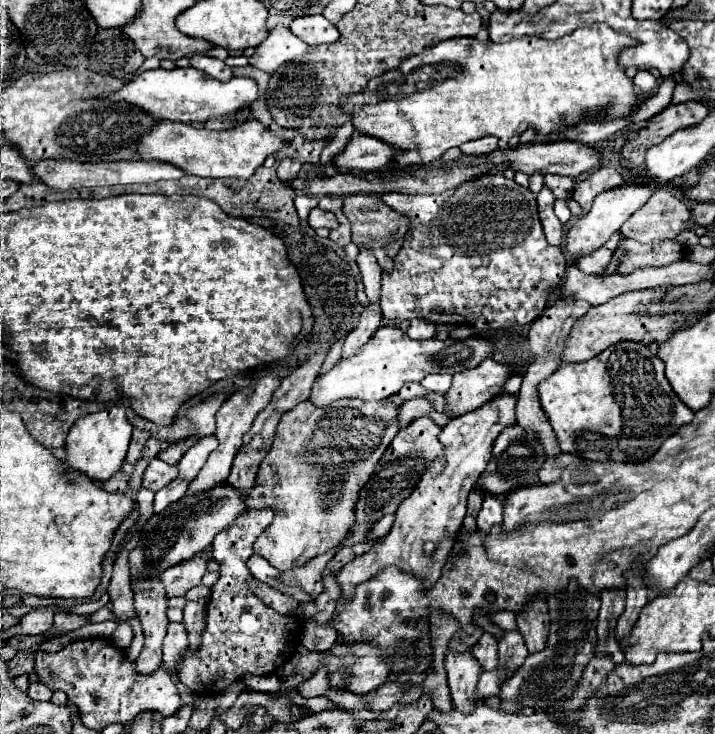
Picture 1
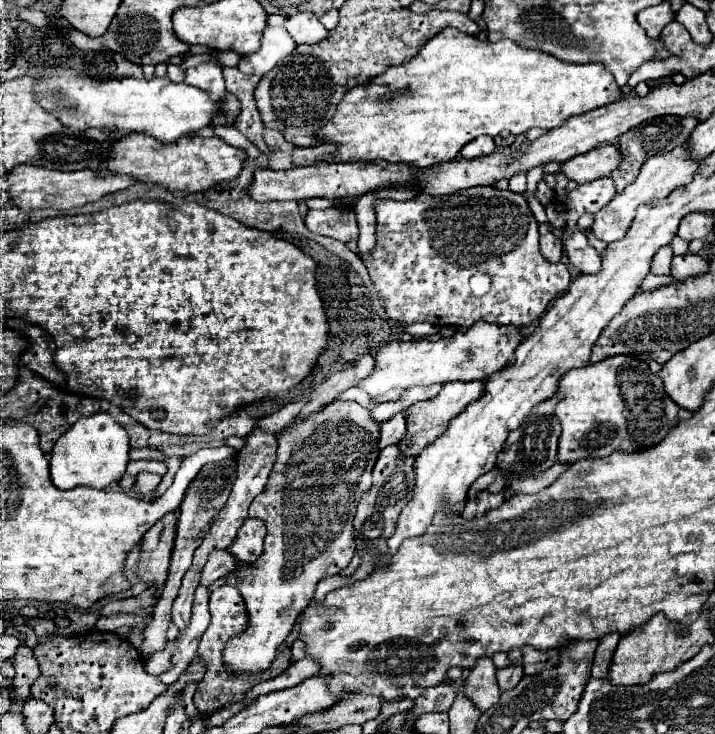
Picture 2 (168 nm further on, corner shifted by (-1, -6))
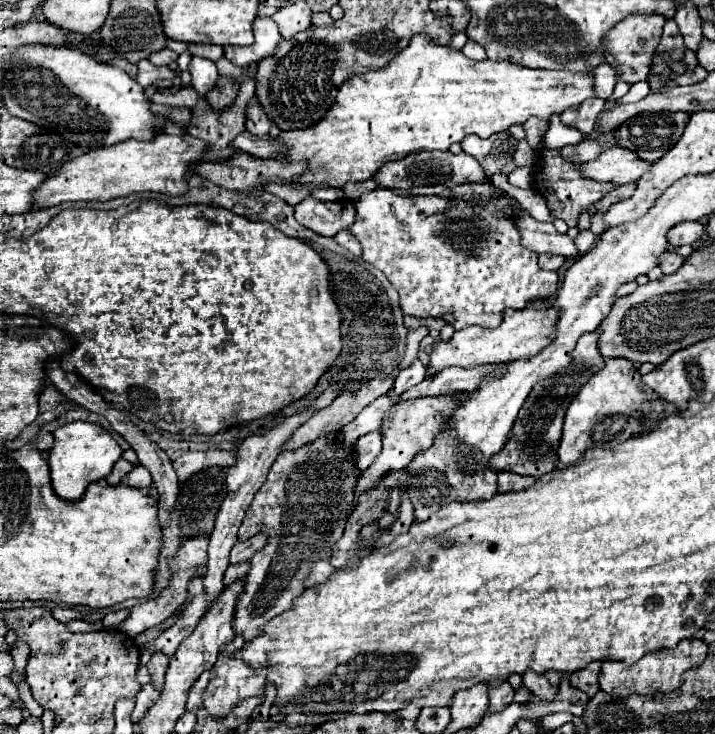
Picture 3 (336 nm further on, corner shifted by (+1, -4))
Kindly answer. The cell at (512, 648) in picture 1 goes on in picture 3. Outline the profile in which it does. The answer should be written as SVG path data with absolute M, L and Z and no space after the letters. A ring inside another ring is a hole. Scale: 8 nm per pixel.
M505 680L501 682L499 686L489 686L489 710L501 710L503 706L511 704L513 702L513 686Z

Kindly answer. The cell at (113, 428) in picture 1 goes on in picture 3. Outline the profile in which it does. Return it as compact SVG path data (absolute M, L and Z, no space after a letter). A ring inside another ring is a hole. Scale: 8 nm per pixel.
M71 422L55 430L55 444L49 450L49 470L51 470L51 486L63 500L79 500L89 482L99 482L109 476L115 462L123 456L121 446L115 438L95 422Z

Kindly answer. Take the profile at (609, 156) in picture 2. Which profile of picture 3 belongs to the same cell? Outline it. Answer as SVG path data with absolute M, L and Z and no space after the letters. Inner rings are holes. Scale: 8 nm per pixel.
M609 146L595 160L585 162L579 168L581 176L587 180L627 184L639 180L649 170L649 164L627 148Z

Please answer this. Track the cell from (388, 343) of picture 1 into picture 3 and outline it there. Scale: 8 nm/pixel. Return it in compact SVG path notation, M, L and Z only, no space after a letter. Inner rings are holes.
M539 302L539 306L527 306L527 310L505 310L503 324L499 328L483 328L483 326L467 326L457 330L451 340L437 340L431 346L429 354L429 370L433 374L459 366L459 368L475 368L485 364L505 364L511 360L525 360L531 354L539 352L543 346L543 338L551 334L551 322L555 322L555 310L549 304Z

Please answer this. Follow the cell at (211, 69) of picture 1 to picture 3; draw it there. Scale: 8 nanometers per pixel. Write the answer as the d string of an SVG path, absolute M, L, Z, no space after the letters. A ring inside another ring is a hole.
M195 56L191 60L189 74L191 74L191 84L199 92L199 96L205 96L209 90L213 90L215 88L215 82L219 78L217 66L211 60L199 58L199 56Z

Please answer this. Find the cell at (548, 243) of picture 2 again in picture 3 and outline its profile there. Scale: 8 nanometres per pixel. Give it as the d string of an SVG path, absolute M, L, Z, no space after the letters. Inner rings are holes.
M539 254L539 266L543 270L559 270L563 264L563 256L549 256L549 254Z

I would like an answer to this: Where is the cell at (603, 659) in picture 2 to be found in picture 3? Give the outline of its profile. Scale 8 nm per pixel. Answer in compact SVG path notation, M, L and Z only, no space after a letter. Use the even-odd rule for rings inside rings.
M595 660L587 668L571 674L571 684L591 696L595 694L595 690L599 690L599 682L597 682L599 670L601 670L601 660Z

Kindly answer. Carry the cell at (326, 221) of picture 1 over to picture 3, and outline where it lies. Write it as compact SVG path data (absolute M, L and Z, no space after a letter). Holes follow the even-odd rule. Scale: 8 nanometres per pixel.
M311 196L295 206L295 218L299 224L321 236L335 236L337 232L351 228L355 214L351 202L319 202Z

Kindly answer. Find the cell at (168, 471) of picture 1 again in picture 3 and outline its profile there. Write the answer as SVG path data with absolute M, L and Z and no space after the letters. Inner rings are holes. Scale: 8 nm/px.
M135 466L123 480L121 484L131 486L131 488L149 488L151 486L151 474L145 466Z

